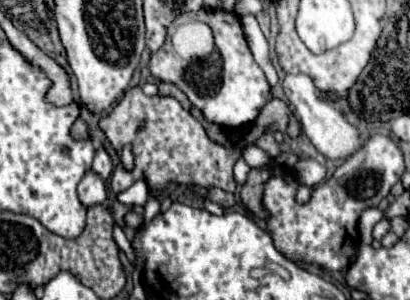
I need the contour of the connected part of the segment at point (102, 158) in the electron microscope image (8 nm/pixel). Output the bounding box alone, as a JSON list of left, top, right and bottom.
[93,150,113,180]

